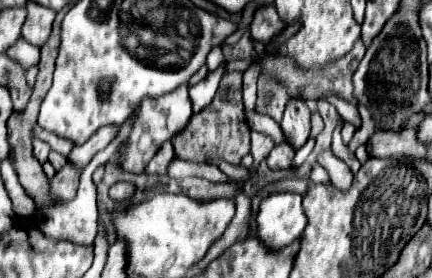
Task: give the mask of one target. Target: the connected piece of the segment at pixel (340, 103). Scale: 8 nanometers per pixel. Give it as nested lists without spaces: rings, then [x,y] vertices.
[[[328,92],[321,95],[318,100],[321,99],[328,100],[333,104],[344,122],[352,123],[356,129],[361,127],[362,121],[356,105],[353,105],[342,98],[337,98],[334,92]]]

